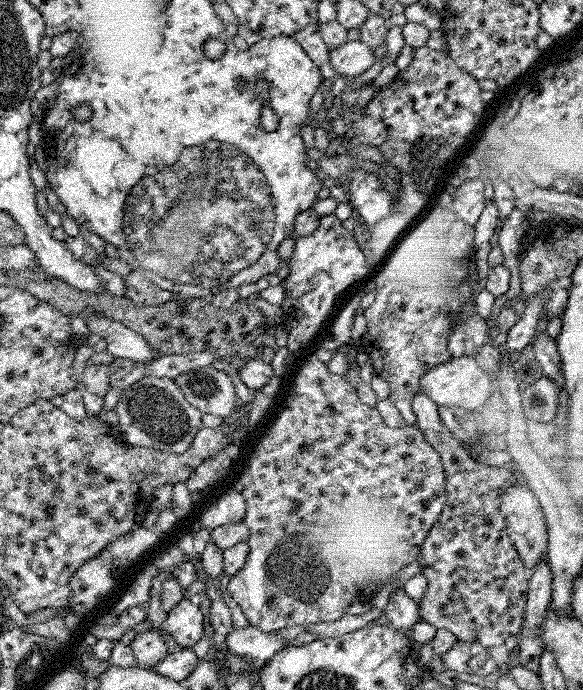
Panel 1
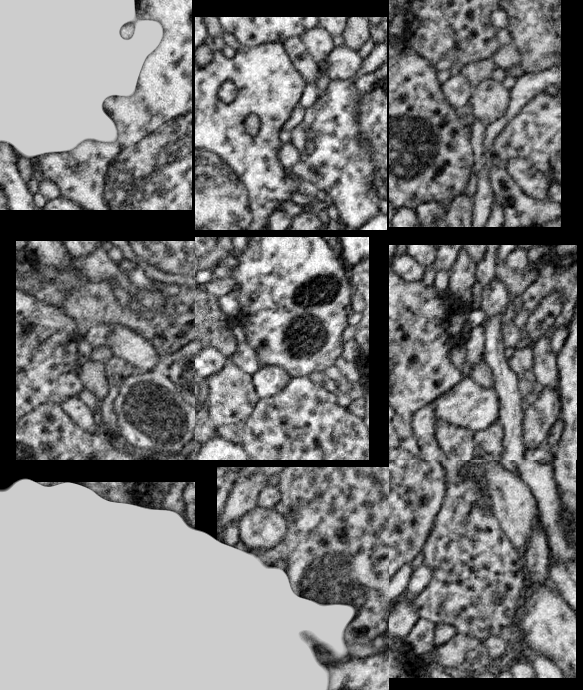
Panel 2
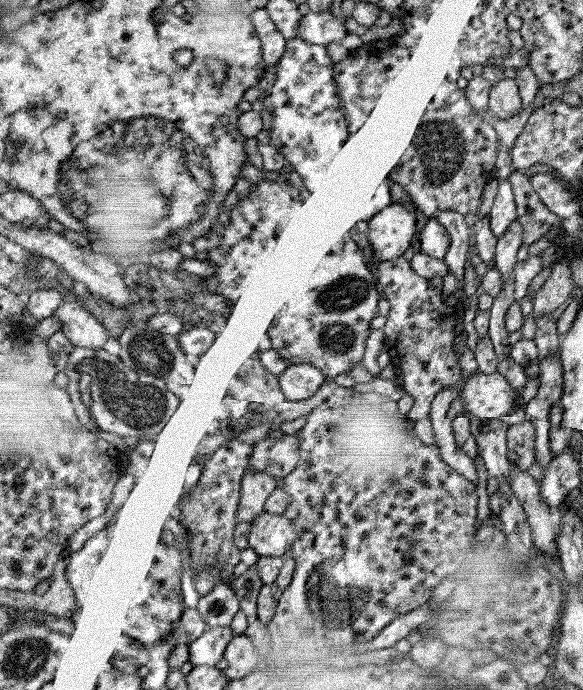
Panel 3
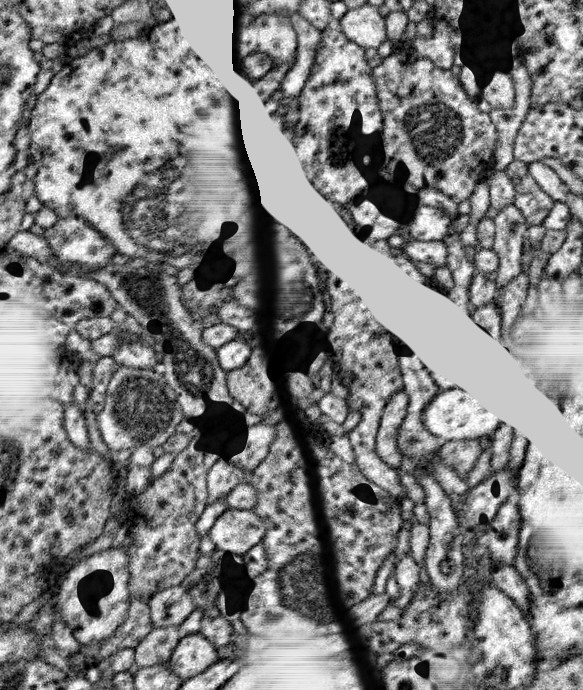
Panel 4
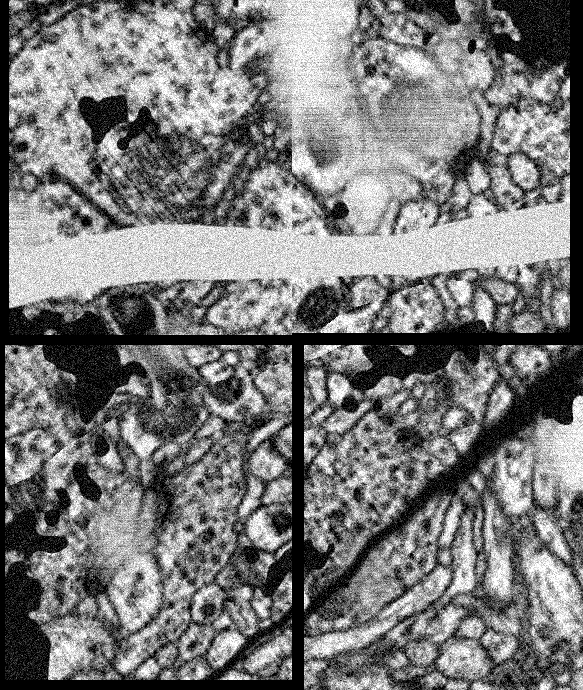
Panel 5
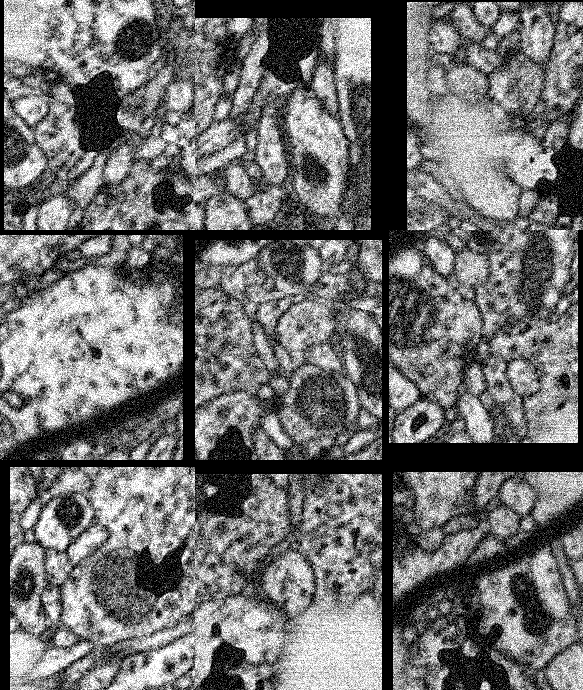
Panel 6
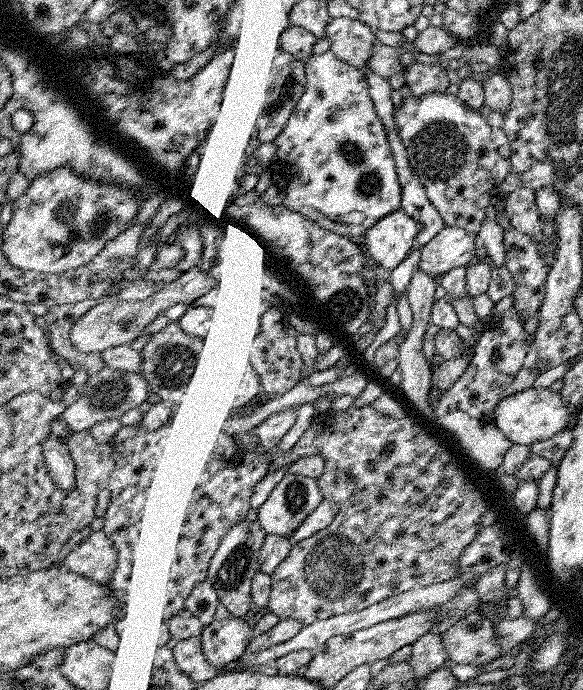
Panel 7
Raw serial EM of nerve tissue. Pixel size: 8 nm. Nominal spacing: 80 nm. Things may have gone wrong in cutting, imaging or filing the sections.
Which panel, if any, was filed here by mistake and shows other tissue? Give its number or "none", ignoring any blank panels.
none

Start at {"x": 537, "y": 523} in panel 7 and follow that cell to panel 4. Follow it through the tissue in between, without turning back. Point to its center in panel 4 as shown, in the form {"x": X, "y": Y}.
{"x": 505, "y": 578}

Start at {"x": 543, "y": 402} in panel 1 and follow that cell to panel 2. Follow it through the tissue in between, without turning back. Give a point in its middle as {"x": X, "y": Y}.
{"x": 537, "y": 422}

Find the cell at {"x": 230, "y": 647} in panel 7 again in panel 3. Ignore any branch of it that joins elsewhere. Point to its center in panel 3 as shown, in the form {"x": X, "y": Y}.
{"x": 241, "y": 658}

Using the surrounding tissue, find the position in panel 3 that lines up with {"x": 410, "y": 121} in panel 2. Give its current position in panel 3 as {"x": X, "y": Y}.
{"x": 435, "y": 132}

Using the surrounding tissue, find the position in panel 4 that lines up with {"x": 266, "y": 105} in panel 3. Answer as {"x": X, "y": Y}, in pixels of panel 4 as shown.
{"x": 299, "y": 104}

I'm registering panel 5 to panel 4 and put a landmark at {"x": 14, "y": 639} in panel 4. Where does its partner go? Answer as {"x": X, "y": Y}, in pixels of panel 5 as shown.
{"x": 71, "y": 640}

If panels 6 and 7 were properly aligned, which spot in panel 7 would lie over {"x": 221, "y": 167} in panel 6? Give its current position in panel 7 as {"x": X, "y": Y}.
{"x": 477, "y": 590}

